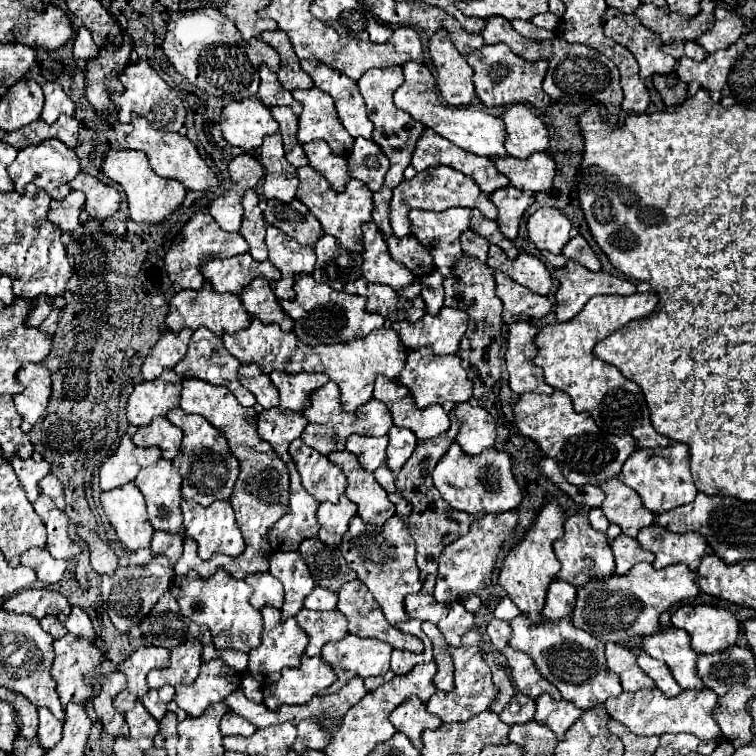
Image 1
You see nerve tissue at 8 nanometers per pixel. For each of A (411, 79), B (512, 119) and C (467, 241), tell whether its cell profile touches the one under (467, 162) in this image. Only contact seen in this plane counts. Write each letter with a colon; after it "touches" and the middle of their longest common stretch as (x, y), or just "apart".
A: touches (454, 143)
B: apart
C: apart

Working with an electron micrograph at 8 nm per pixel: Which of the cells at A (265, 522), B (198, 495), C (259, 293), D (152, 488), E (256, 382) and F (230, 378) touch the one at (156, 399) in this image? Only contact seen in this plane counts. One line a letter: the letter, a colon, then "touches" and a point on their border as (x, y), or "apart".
A: touches (180, 392)
B: touches (171, 409)
C: apart
D: apart
E: apart
F: touches (177, 373)

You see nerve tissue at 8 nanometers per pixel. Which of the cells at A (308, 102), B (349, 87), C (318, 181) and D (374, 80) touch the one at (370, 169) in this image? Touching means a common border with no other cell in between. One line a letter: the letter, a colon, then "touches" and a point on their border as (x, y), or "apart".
A: touches (352, 148)
B: touches (363, 137)
C: touches (363, 183)
D: touches (387, 159)

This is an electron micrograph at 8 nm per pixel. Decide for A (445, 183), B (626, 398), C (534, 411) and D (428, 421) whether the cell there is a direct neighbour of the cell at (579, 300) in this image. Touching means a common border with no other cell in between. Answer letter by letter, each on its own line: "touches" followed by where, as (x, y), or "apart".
A: apart
B: touches (592, 297)
C: apart
D: apart

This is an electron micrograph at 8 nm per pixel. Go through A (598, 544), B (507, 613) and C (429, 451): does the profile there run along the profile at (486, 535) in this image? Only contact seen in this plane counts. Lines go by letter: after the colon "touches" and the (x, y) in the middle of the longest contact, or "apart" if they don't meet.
A: apart
B: apart
C: touches (443, 549)

